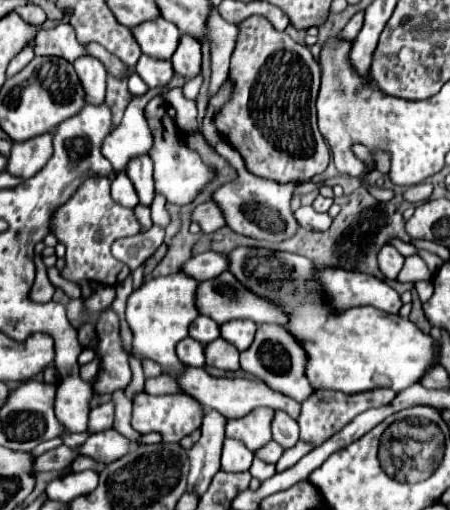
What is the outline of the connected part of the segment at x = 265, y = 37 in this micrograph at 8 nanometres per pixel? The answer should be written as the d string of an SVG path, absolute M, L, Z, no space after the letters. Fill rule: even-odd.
M252 16L240 22L238 44L230 62L232 96L228 104L216 114L216 130L230 142L244 158L246 170L278 184L304 184L316 174L322 174L330 160L330 150L316 124L316 96L320 88L320 66L310 54L308 46L298 46L286 32L278 32L262 16Z

